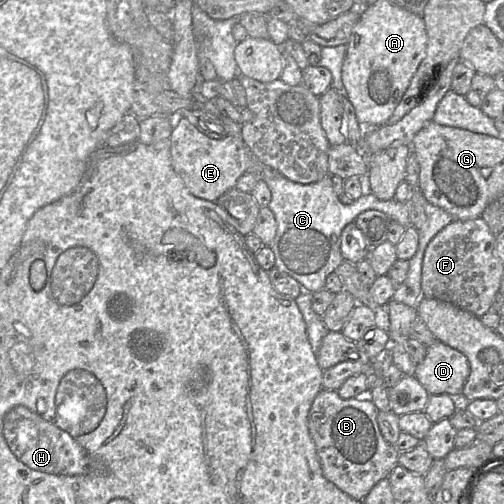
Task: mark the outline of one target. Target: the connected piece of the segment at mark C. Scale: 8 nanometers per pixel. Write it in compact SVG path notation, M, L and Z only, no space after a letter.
M281 174L275 177L265 177L263 180L271 191L271 201L268 207L277 222L276 236L267 246L274 253L274 266L287 273L302 286L302 292L295 301L305 321L312 351L316 354L328 330L322 317L312 309L312 293L324 289L327 276L344 261L340 249L343 229L366 210L381 211L405 228L412 227L407 203L395 198L380 200L366 190L353 203L344 205L333 190L331 175L311 184L300 184Z

